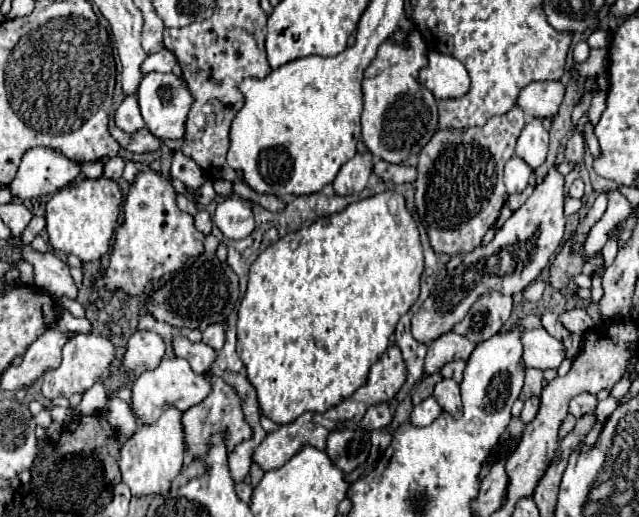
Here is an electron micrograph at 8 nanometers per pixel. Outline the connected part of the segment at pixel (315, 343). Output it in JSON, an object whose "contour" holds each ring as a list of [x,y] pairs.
{"contour":[[[386,191],[386,193],[374,195],[370,199],[350,203],[344,211],[330,215],[328,225],[326,225],[326,217],[322,217],[306,229],[284,235],[282,239],[272,243],[266,251],[262,251],[256,257],[254,265],[250,267],[248,289],[246,289],[246,295],[244,295],[240,309],[238,309],[238,355],[246,367],[248,381],[256,389],[256,397],[258,397],[262,413],[268,419],[272,419],[276,425],[288,425],[306,411],[316,411],[316,413],[328,411],[330,407],[334,407],[340,401],[344,401],[346,397],[350,397],[358,387],[362,387],[368,379],[370,367],[382,357],[382,353],[390,345],[390,335],[394,333],[398,319],[418,299],[422,271],[424,271],[424,255],[422,255],[422,245],[420,245],[416,221],[408,213],[404,197],[400,193],[394,193],[394,191]]]}

